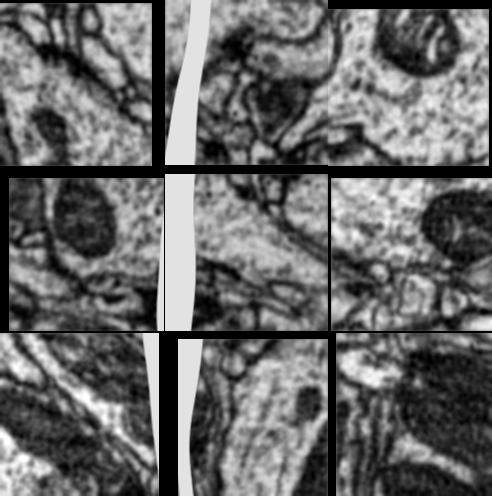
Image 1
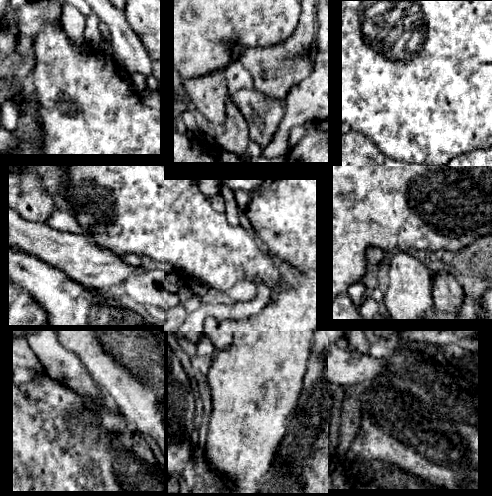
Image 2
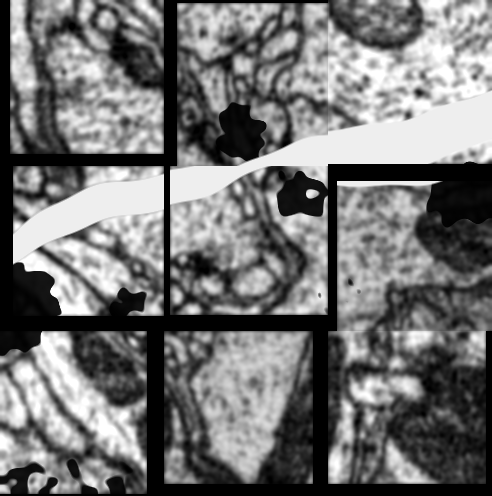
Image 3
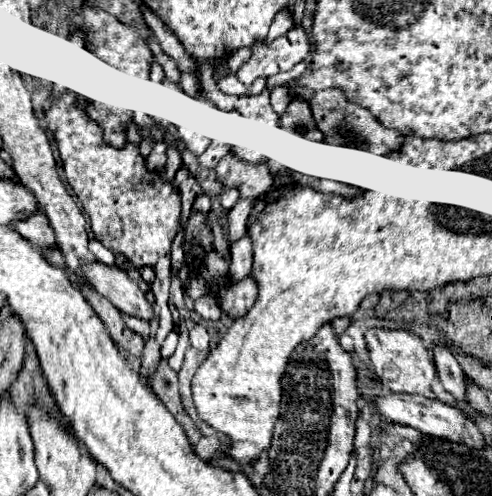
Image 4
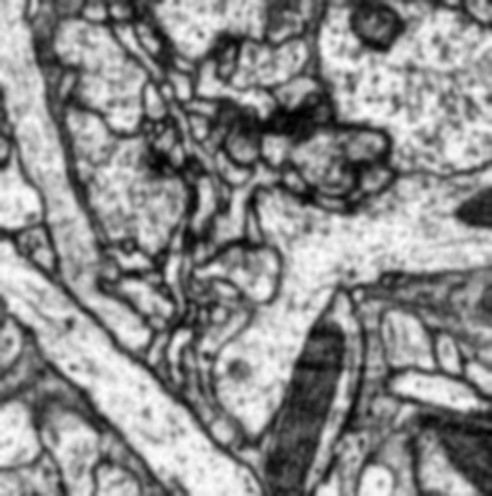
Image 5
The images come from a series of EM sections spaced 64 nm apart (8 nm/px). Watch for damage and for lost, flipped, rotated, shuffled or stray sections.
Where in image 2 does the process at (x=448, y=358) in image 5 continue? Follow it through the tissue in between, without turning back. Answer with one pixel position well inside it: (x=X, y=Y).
(x=447, y=295)

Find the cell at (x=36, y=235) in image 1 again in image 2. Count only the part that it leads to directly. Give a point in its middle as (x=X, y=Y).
(x=62, y=221)

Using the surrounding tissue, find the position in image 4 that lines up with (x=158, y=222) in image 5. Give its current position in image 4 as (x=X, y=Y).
(x=147, y=237)

